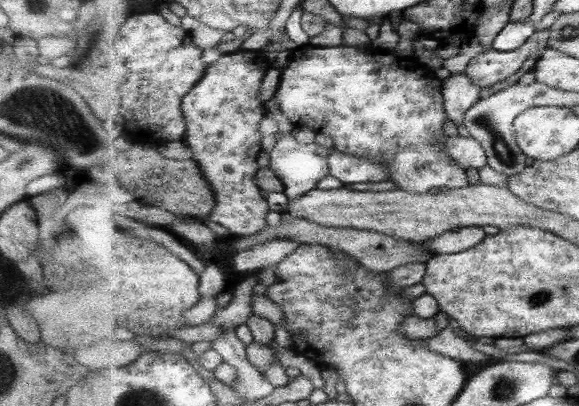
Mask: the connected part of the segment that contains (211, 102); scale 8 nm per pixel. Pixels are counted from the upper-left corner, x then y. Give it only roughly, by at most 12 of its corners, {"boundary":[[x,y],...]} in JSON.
{"boundary":[[223,55],[186,97],[192,148],[236,238],[269,225],[258,184],[273,66]]}

